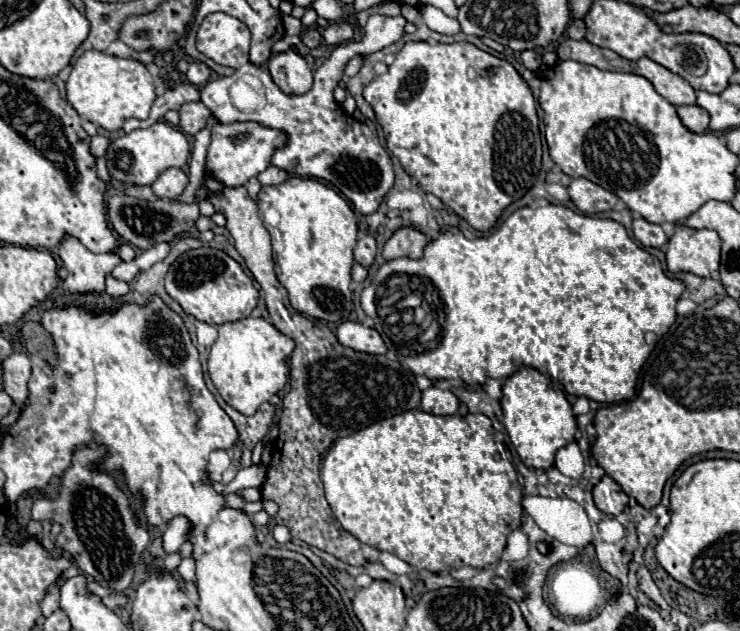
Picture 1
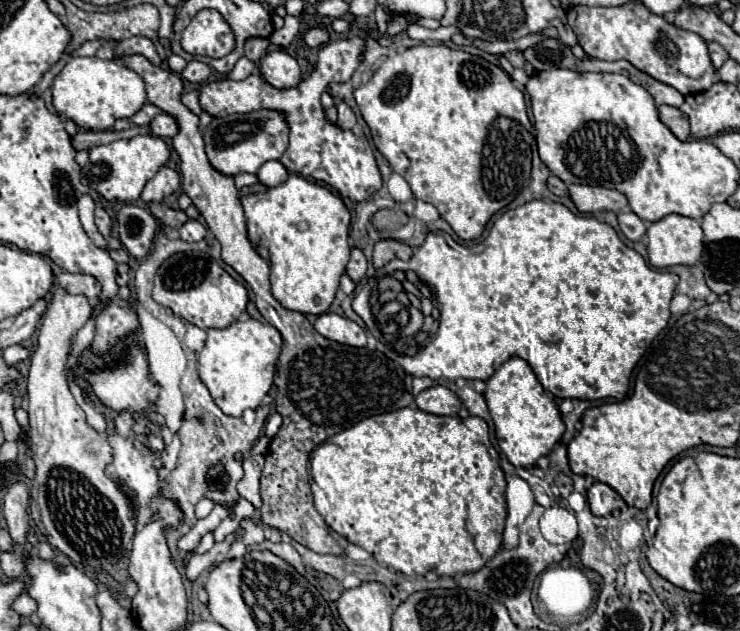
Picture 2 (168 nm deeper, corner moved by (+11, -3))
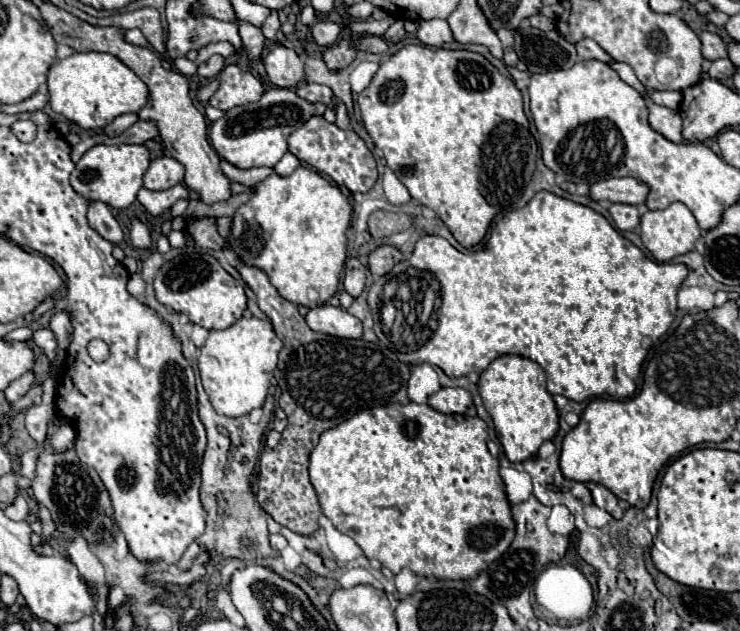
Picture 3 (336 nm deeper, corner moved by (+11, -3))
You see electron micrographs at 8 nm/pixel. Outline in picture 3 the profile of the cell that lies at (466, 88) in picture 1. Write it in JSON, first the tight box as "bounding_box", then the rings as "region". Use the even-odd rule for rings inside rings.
{"bounding_box":[357,45,537,249],"region":[[[405,45],[381,63],[371,85],[357,95],[357,103],[365,129],[383,151],[387,167],[401,179],[411,197],[419,205],[431,207],[467,249],[485,237],[491,219],[499,211],[521,199],[525,185],[533,177],[537,143],[529,133],[521,91],[479,53]]]}

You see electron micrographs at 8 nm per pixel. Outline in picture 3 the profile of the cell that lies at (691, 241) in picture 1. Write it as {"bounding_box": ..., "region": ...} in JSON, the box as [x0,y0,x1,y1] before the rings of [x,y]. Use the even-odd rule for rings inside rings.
{"bounding_box":[639,203,701,263],"region":[[[673,203],[661,211],[645,211],[639,227],[645,249],[659,263],[693,251],[701,237],[693,213],[683,203]]]}

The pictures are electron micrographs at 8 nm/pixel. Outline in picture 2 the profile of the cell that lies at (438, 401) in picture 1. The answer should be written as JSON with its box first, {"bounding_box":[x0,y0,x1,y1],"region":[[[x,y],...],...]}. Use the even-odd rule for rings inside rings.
{"bounding_box":[417,385,461,415],"region":[[[433,385],[417,395],[417,407],[433,415],[457,415],[461,409],[461,399],[443,385]]]}

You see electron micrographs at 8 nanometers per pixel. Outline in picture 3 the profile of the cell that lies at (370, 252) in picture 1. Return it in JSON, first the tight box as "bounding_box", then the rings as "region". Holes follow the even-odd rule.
{"bounding_box":[343,257,365,297],"region":[[[351,257],[345,261],[345,279],[343,279],[345,291],[351,293],[353,297],[361,295],[365,287],[365,267],[357,257]]]}

